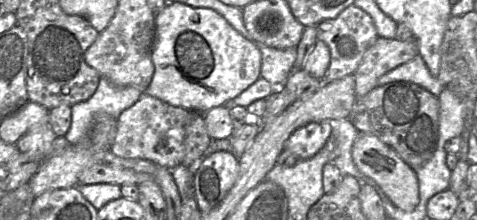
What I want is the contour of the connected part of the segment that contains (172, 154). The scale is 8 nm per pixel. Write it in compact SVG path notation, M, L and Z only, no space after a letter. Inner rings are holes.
M144 92L139 100L117 119L117 132L111 151L125 159L146 159L158 166L173 169L185 156L185 128L196 111L172 106Z

